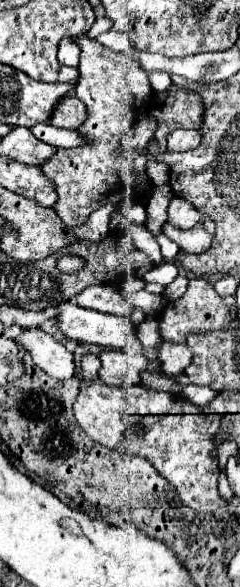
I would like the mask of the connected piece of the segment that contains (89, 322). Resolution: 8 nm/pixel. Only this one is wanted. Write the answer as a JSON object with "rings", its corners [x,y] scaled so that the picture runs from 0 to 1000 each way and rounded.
{"rings":[[[308,514],[250,518],[242,549],[258,569],[283,579],[317,579],[333,586],[533,593],[567,583],[567,562],[542,542],[358,528]]]}

